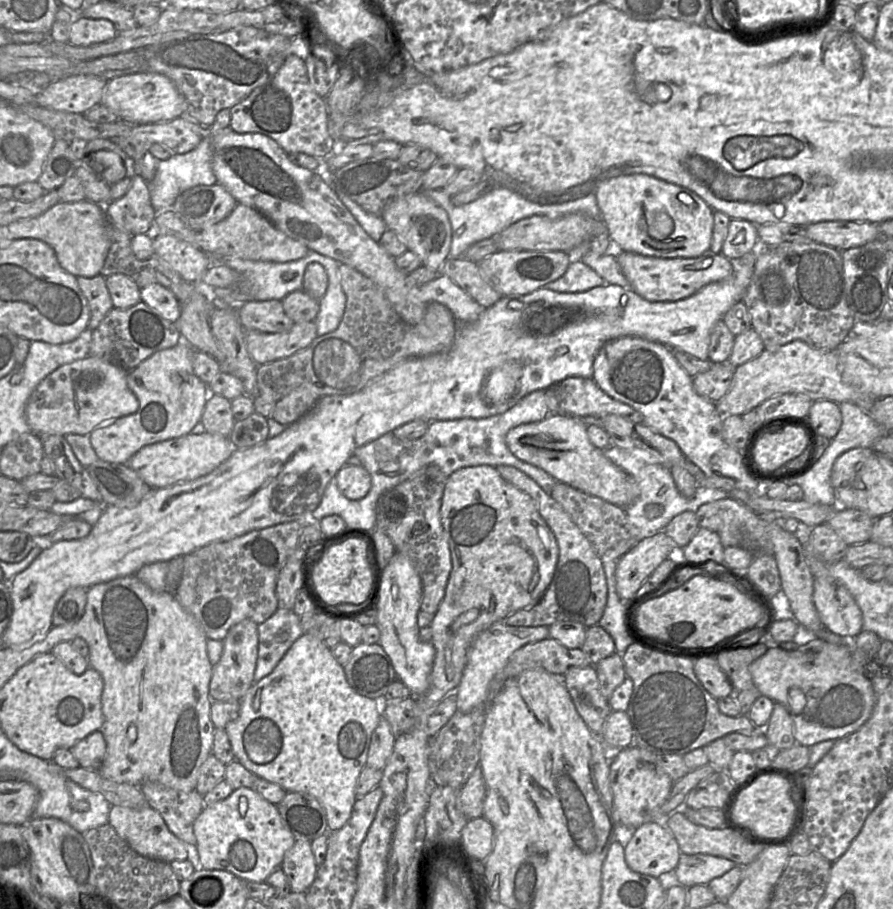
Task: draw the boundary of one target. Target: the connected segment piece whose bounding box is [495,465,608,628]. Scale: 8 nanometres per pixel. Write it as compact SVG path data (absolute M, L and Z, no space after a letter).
M501 465L495 467L501 476L535 501L538 511L554 533L559 547L559 557L554 577L538 603L509 615L504 622L515 627L547 626L561 621L580 622L587 628L598 625L607 602L607 582L601 558L590 542L549 492L519 469Z

